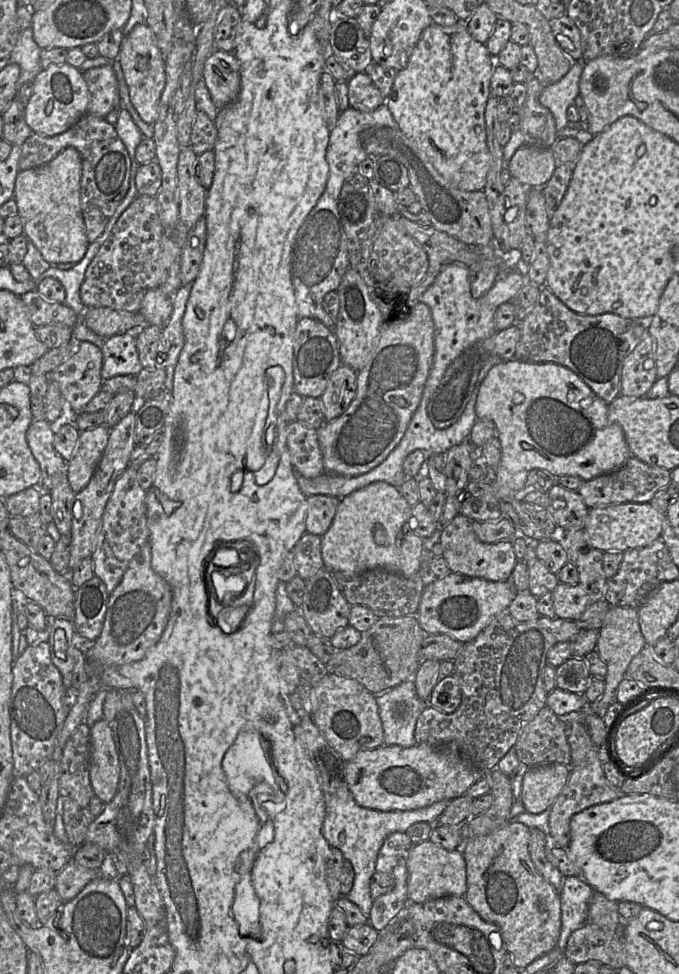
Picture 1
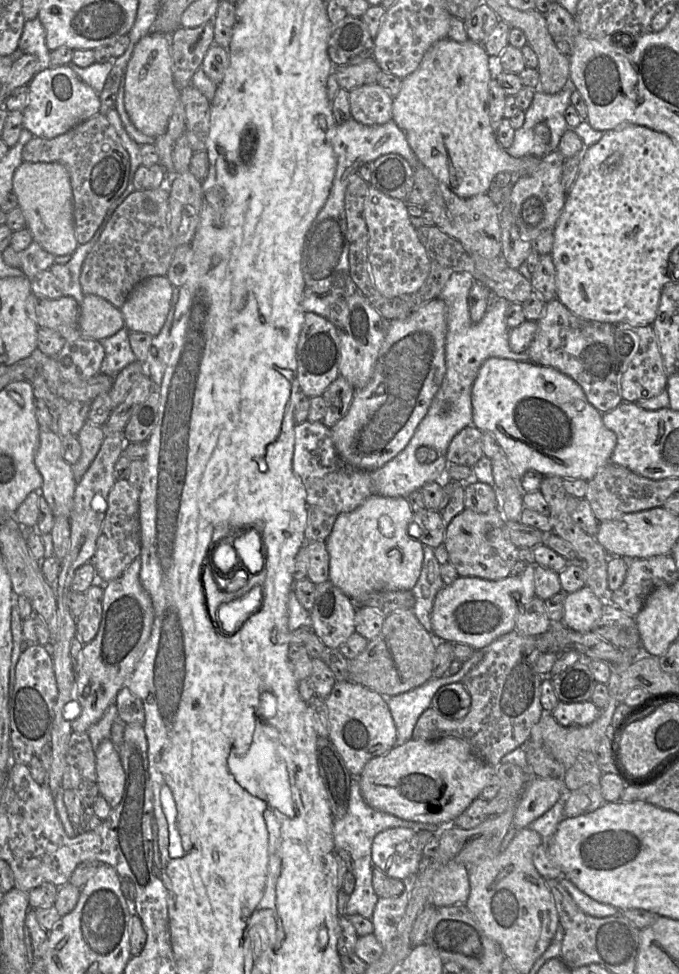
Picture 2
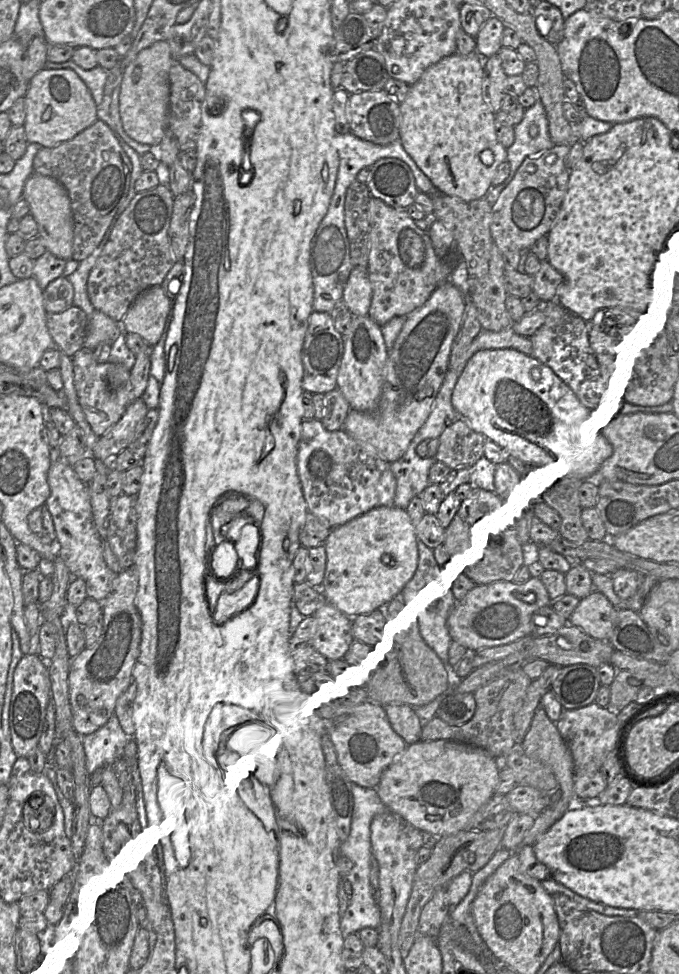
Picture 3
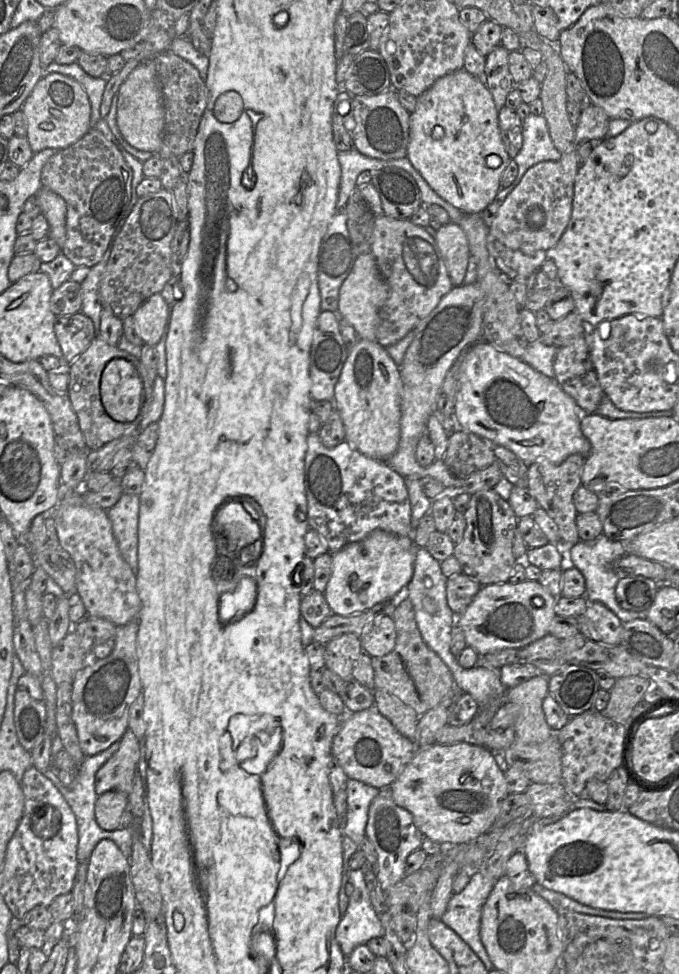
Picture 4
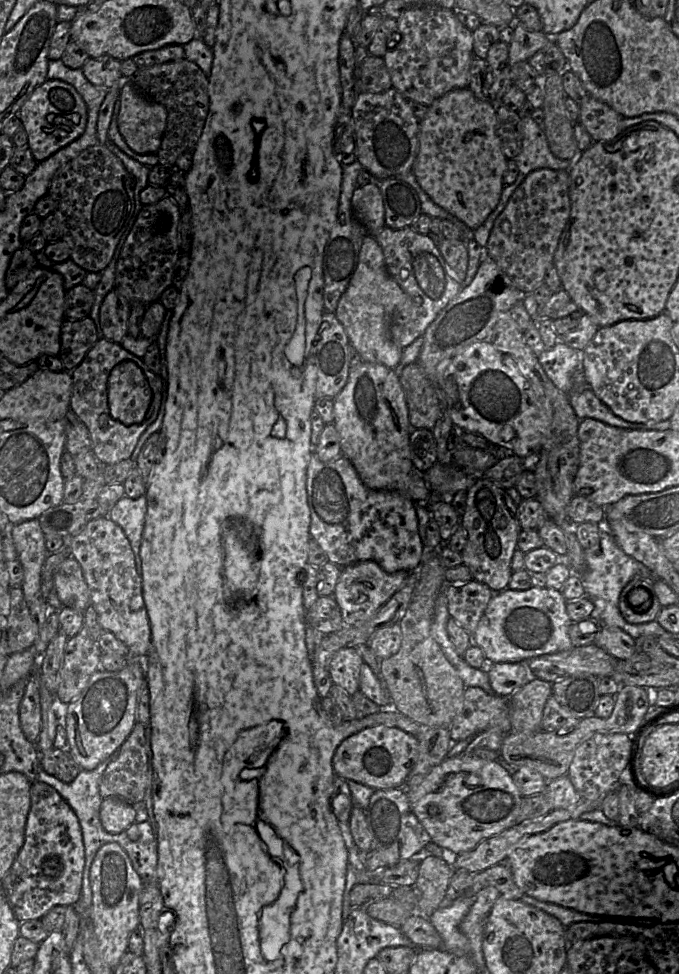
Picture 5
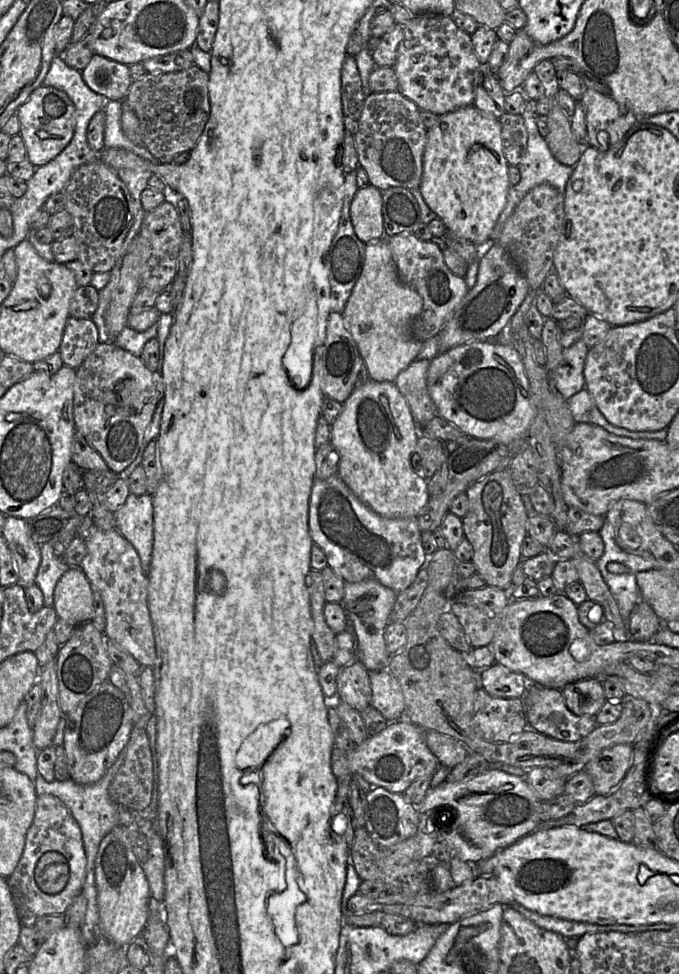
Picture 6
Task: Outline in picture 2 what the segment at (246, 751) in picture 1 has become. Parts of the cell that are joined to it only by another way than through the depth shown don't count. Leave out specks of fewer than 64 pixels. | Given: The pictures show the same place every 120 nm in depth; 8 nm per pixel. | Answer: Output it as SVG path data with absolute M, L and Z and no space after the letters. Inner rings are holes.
M257 722L251 744L244 755L230 754L227 759L229 775L251 795L266 802L289 818L295 817L287 768L274 742L263 732L263 722Z

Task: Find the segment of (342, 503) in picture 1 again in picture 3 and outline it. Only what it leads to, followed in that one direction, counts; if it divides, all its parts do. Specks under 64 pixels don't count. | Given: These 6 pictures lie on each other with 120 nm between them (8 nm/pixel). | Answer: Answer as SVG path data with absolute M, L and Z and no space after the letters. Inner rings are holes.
M395 505L376 507L344 525L332 528L327 541L327 554L325 586L322 591L328 602L351 617L384 609L387 605L405 602L405 593L412 585L419 561L415 525L405 509Z

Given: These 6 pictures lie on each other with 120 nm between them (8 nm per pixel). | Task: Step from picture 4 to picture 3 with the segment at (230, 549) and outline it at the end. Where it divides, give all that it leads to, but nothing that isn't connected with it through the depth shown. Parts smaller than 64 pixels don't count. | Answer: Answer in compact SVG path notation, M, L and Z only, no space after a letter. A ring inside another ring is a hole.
M226 495L213 509L211 521L215 544L225 540L223 538L225 535L235 544L239 540L241 528L244 524L248 524L247 514L244 512L250 499L241 496L243 495ZM225 527L228 529L224 530Z

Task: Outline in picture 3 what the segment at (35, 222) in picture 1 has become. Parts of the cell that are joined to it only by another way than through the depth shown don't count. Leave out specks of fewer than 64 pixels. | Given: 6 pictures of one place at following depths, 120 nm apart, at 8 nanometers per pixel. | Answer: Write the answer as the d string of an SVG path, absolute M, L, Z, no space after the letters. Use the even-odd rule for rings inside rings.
M33 173L26 181L23 197L28 202L30 214L38 226L38 236L47 251L64 260L72 259L74 220L68 192L56 179Z

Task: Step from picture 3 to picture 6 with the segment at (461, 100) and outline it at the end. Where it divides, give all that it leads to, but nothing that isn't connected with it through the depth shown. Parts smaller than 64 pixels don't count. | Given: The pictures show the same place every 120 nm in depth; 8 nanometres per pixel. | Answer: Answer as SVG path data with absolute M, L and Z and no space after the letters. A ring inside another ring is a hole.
M469 105L441 115L439 122L427 129L419 188L447 230L485 247L491 242L496 222L507 203L511 186L508 167L499 120Z

